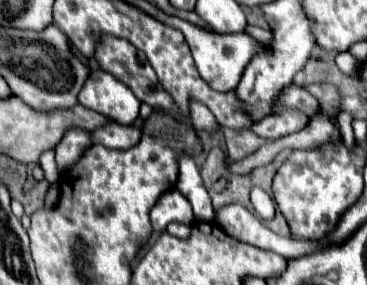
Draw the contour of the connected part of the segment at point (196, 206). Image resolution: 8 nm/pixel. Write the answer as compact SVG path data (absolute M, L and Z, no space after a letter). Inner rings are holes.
M181 156L179 178L177 178L175 188L181 190L189 198L197 222L213 222L215 210L211 204L211 196L209 196L203 180L201 180L201 172L199 172L197 164L193 162L193 158Z

